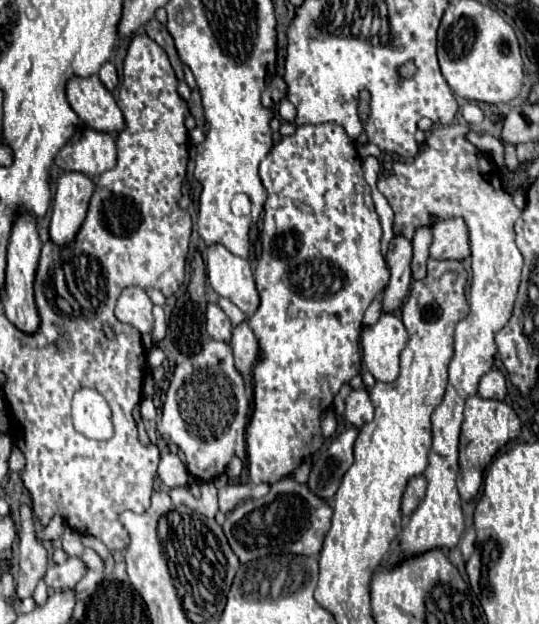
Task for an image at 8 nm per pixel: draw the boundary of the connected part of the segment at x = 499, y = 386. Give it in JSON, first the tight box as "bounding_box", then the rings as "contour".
{"bounding_box":[479,369,507,399],"contour":[[[491,369],[485,373],[479,381],[479,395],[485,395],[485,399],[505,399],[507,395],[507,381],[499,369]]]}

